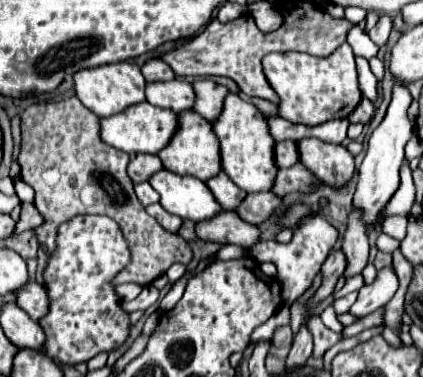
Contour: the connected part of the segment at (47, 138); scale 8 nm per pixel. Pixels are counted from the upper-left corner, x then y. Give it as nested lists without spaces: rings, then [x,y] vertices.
[[[77,97],[29,105],[21,115],[21,151],[17,157],[21,179],[35,189],[33,205],[43,215],[43,225],[33,233],[49,251],[55,247],[55,231],[75,215],[107,215],[119,223],[131,249],[131,263],[115,283],[149,285],[173,263],[187,265],[193,259],[189,243],[177,233],[165,231],[157,219],[147,215],[127,175],[129,155],[105,145],[99,137],[99,117]]]

